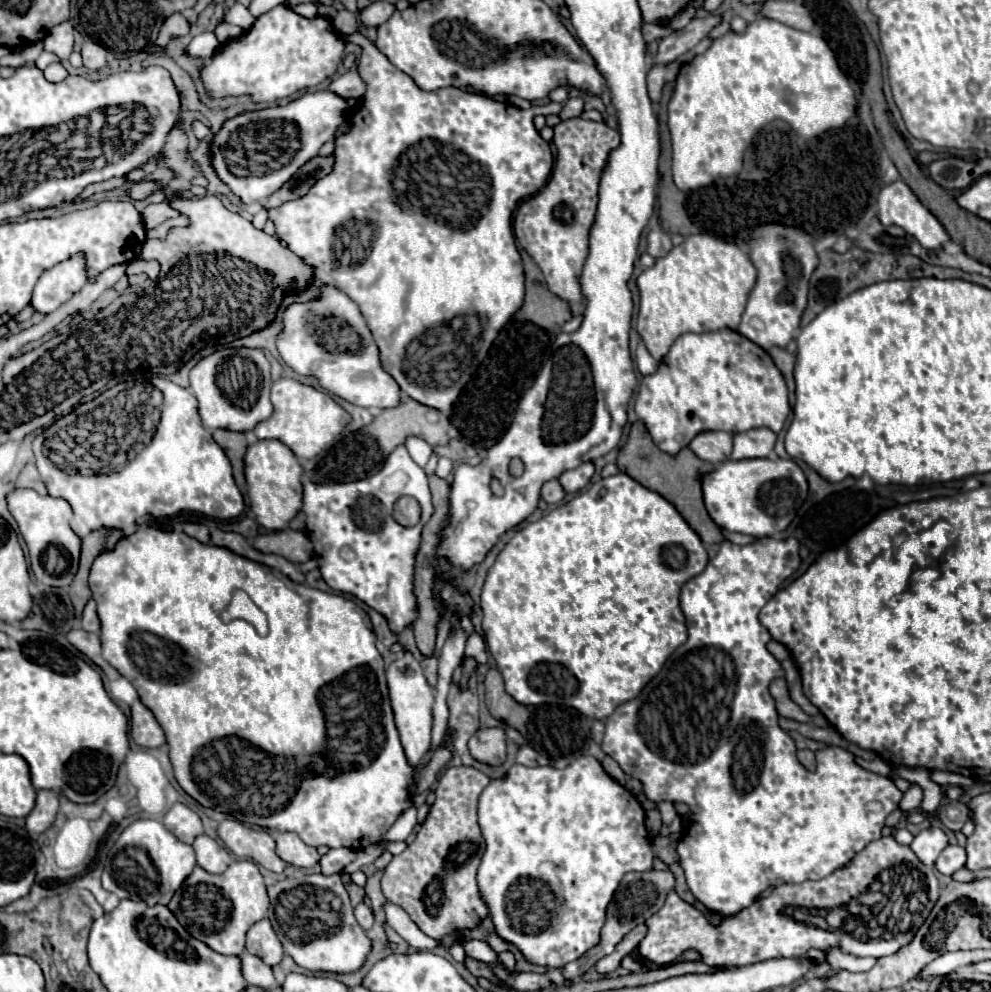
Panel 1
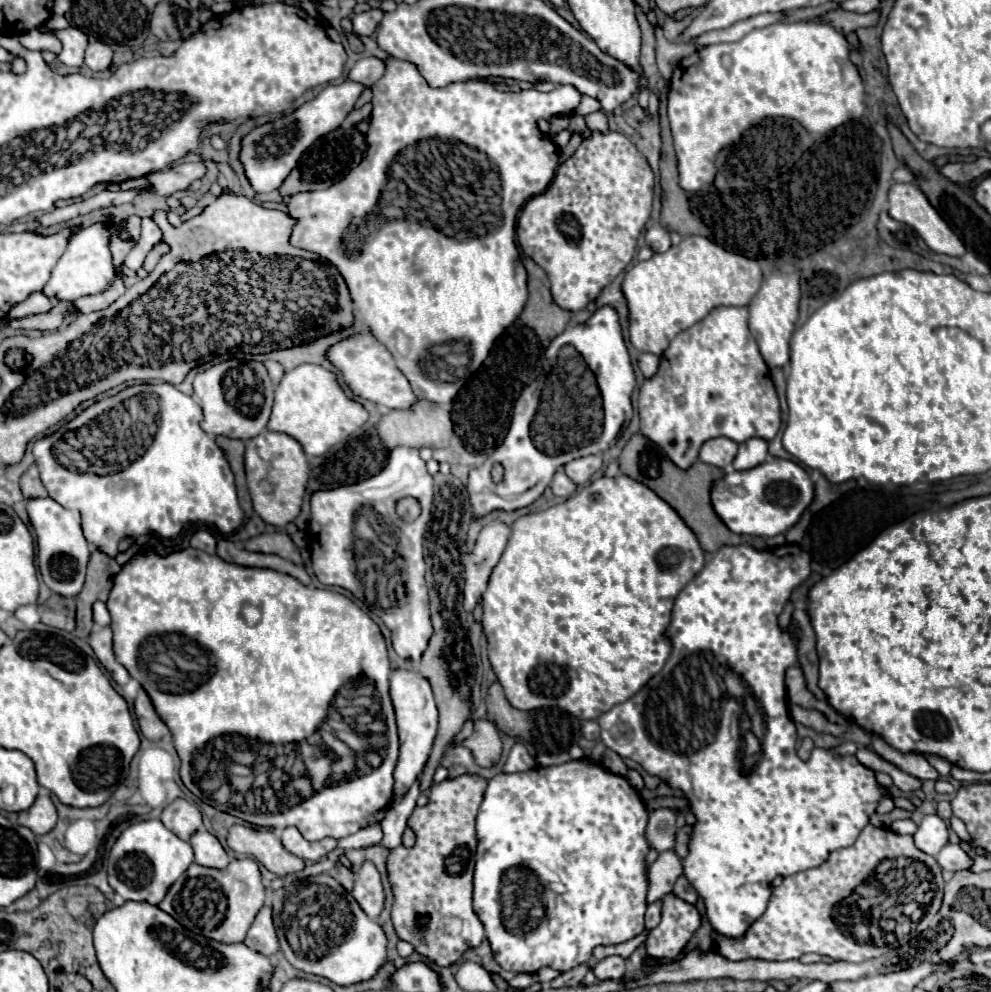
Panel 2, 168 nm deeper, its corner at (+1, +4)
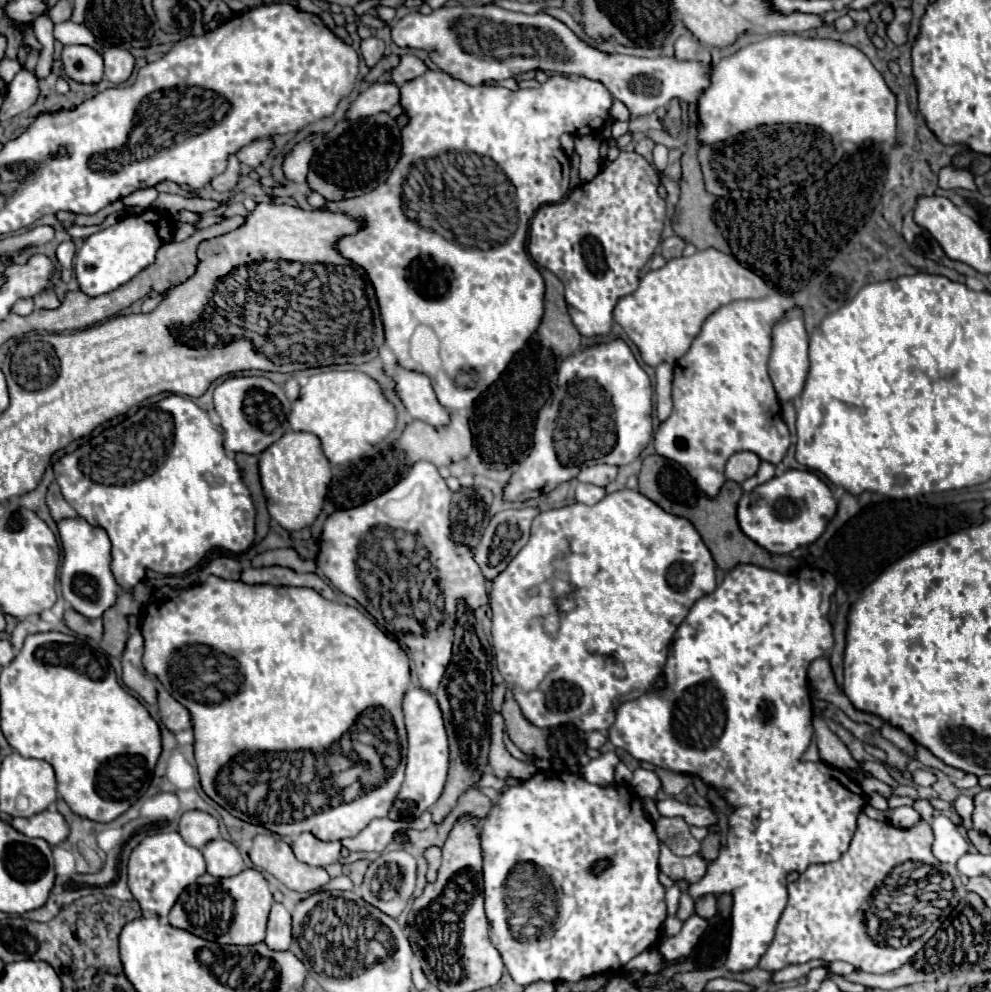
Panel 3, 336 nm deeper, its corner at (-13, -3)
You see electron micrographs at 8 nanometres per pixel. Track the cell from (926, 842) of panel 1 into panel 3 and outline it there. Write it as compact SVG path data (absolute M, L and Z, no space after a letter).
M944 814L934 816L932 830L934 830L932 852L940 862L956 864L958 858L968 852L970 840L960 834L956 824L948 816L944 816Z

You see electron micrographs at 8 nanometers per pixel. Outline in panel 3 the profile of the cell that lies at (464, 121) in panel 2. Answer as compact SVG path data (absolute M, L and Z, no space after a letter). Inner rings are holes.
M428 70L426 74L406 82L402 88L402 100L400 104L406 108L406 114L410 116L408 126L402 130L402 156L390 174L390 180L386 180L384 186L378 186L374 192L368 192L366 196L358 196L354 200L346 200L346 204L330 204L318 192L310 192L306 202L312 208L330 208L332 212L346 212L346 216L366 216L366 228L358 232L358 236L346 236L346 240L338 242L338 250L342 256L354 260L358 266L362 266L376 290L380 314L382 314L382 324L384 324L384 334L386 334L386 346L394 352L398 358L398 364L406 370L414 372L424 372L420 364L410 362L410 338L418 326L430 326L436 336L440 338L440 370L432 376L432 386L434 392L440 400L442 406L450 410L460 410L460 408L470 408L474 400L492 384L500 378L500 374L506 370L510 360L514 358L516 352L524 348L528 338L536 332L540 326L542 314L544 314L544 280L540 272L536 270L534 262L528 258L524 242L526 242L526 232L528 232L528 222L534 216L534 212L544 206L544 204L556 204L562 201L566 192L569 192L570 182L570 160L564 154L560 146L560 136L564 132L572 136L598 136L600 134L600 124L604 126L610 118L610 108L614 102L614 96L608 92L608 88L598 82L590 80L584 76L562 76L562 74L552 74L544 84L538 88L524 88L524 90L508 90L502 86L468 86L462 80L456 80L448 76L446 72L438 70ZM486 160L494 162L498 170L486 170ZM472 378L478 378L478 384L456 384L456 382L470 382Z

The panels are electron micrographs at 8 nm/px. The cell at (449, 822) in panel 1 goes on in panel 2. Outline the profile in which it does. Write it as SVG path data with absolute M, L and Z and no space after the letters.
M464 773L432 785L430 803L416 807L408 821L416 833L414 847L396 847L386 861L394 893L392 923L398 937L440 967L460 961L468 947L476 947L484 939L484 925L472 909L472 873L478 847L476 815L486 783L480 775Z

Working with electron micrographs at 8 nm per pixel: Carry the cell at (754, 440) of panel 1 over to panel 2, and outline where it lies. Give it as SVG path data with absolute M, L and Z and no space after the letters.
M752 437L738 445L738 453L732 461L734 469L750 469L752 465L760 465L768 459L768 441L760 437Z

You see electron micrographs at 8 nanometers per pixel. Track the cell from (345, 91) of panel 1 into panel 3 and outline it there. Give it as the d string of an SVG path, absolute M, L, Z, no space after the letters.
M406 54L406 56L402 56L400 64L392 70L392 78L396 84L402 84L402 82L408 82L416 76L422 76L426 70L428 70L428 66L424 64L424 60L420 60L414 54Z

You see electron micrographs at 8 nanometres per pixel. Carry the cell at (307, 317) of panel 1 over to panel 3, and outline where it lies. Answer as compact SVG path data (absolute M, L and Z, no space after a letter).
M400 366L388 374L396 380L396 390L406 410L414 418L428 422L432 426L444 426L450 422L450 412L438 402L428 376L404 370Z

